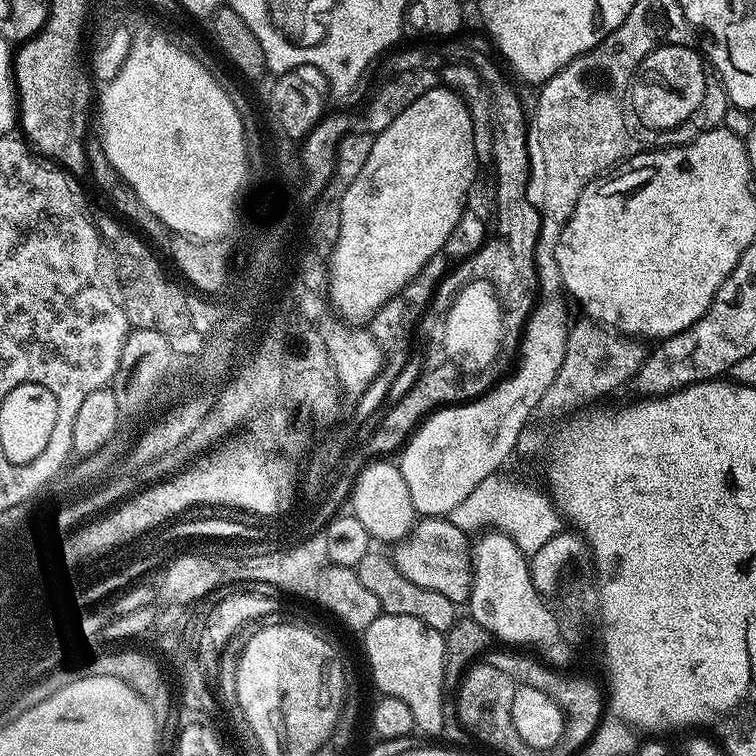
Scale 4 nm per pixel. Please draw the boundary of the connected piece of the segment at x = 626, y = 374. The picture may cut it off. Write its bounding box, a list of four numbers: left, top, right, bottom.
[542,318,646,410]

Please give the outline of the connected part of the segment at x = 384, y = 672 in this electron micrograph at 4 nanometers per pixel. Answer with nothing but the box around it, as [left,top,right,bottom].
[362,614,446,735]

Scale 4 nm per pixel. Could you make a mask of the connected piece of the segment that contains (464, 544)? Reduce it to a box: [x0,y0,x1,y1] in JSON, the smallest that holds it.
[394,518,472,606]

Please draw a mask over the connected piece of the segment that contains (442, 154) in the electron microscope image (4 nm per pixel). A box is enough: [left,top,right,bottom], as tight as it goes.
[331,86,478,317]

